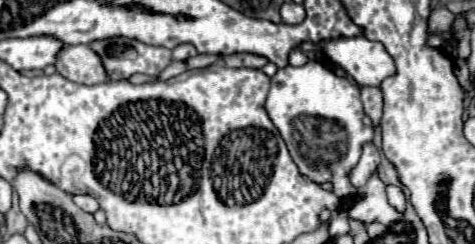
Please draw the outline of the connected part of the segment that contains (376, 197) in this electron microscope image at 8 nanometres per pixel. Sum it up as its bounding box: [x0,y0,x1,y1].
[349,172,399,227]

